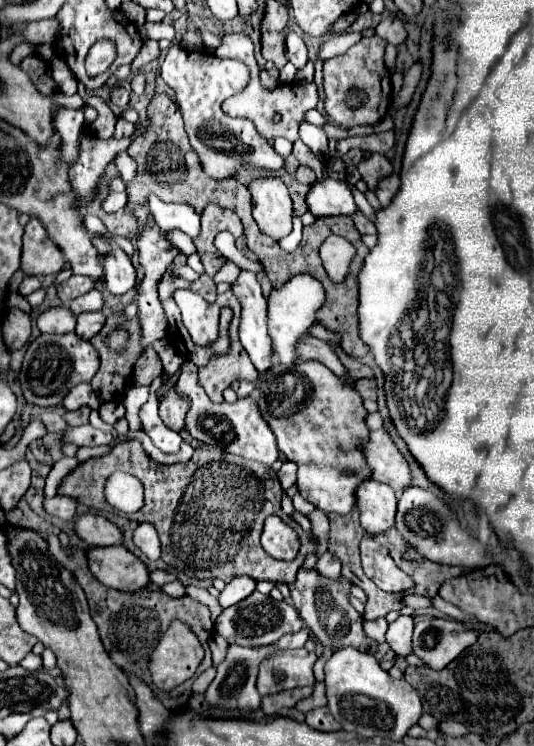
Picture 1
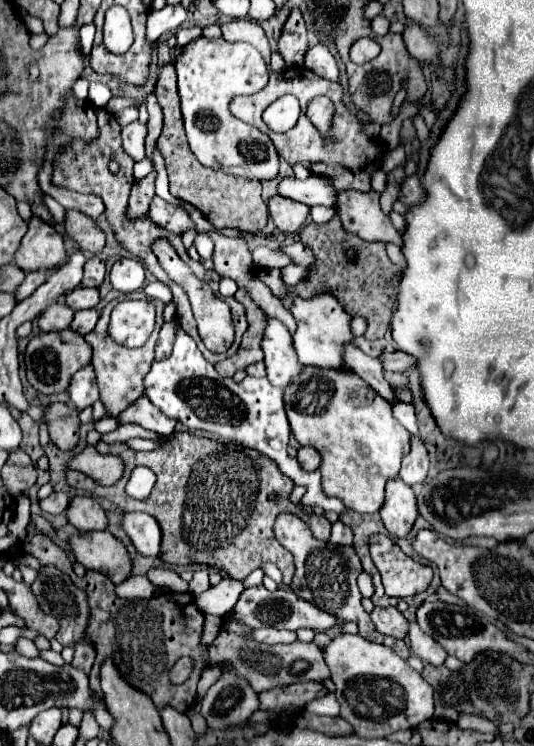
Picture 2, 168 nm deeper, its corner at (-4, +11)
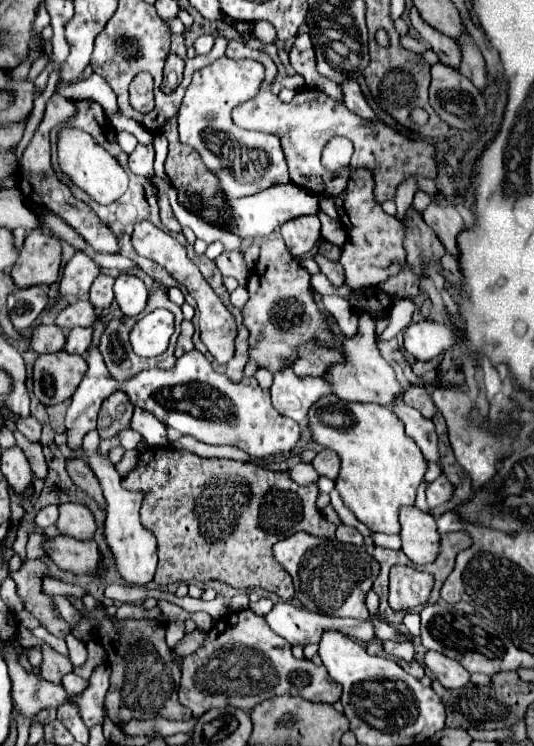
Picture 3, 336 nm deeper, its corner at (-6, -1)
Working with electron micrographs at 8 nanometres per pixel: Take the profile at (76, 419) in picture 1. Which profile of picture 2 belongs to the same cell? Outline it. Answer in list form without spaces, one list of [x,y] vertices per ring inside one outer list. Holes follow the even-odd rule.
[[[51,404],[45,412],[49,436],[61,448],[69,450],[79,440],[79,410],[71,404]]]

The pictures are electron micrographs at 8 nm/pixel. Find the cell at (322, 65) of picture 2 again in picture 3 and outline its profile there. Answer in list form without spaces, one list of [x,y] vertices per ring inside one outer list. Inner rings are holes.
[[[347,80],[343,84],[343,92],[345,92],[345,106],[355,112],[357,116],[361,116],[363,120],[379,120],[377,114],[373,112],[373,108],[367,104],[361,86],[357,80]]]

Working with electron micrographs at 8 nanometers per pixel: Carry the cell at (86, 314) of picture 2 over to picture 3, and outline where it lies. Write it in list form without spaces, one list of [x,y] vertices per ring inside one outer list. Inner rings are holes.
[[[73,328],[71,334],[67,336],[67,344],[65,344],[65,350],[69,354],[79,354],[83,356],[91,344],[91,334],[93,330],[91,328]]]

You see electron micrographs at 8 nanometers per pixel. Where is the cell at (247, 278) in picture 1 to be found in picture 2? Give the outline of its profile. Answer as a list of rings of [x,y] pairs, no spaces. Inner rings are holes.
[[[273,316],[265,320],[265,334],[261,340],[263,348],[263,362],[267,368],[267,380],[277,388],[287,388],[291,380],[301,372],[301,366],[297,362],[291,332],[285,328],[285,324]]]

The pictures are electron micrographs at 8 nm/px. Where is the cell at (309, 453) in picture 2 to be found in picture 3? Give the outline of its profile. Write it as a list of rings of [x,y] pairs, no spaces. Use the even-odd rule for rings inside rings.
[[[325,448],[315,456],[313,468],[317,470],[317,474],[323,474],[323,476],[335,480],[341,470],[341,460],[339,460],[337,452],[331,452],[331,448]]]

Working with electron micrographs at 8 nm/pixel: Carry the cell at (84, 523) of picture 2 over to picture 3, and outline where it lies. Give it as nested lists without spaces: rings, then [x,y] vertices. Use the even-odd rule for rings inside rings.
[[[59,504],[59,518],[55,526],[61,534],[77,540],[91,540],[95,534],[95,518],[83,504]]]

